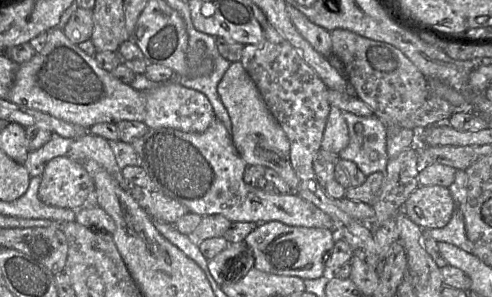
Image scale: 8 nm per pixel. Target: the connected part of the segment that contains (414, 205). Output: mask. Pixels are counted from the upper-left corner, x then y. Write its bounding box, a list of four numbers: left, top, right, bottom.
[402,185,454,230]

